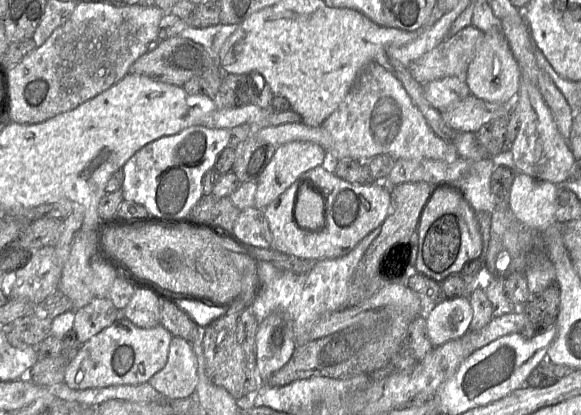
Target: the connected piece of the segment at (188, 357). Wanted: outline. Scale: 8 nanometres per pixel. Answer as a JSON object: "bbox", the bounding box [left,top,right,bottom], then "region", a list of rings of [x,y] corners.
{"bbox":[148,336,198,398],"region":[[[173,336],[165,366],[148,382],[169,398],[191,397],[198,383],[197,360],[191,343],[182,337]]]}

